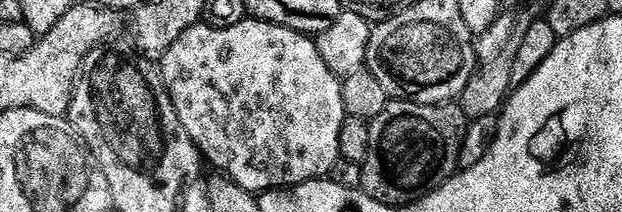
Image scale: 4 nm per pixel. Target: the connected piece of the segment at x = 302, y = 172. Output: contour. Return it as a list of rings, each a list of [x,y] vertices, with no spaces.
[[[245,17],[238,25],[230,25],[230,29],[214,29],[197,25],[186,29],[186,33],[182,33],[182,37],[178,37],[174,45],[170,45],[164,58],[159,60],[158,66],[161,75],[164,76],[164,84],[172,98],[174,109],[178,113],[178,121],[182,121],[197,151],[207,162],[209,159],[220,170],[217,172],[233,179],[242,189],[259,193],[274,191],[278,187],[296,187],[299,183],[305,183],[311,179],[323,179],[330,173],[334,163],[341,158],[338,137],[342,133],[342,125],[346,118],[340,88],[341,80],[327,67],[317,47],[317,40],[305,35],[303,31],[291,31],[289,27],[263,23],[261,19],[251,17]]]

